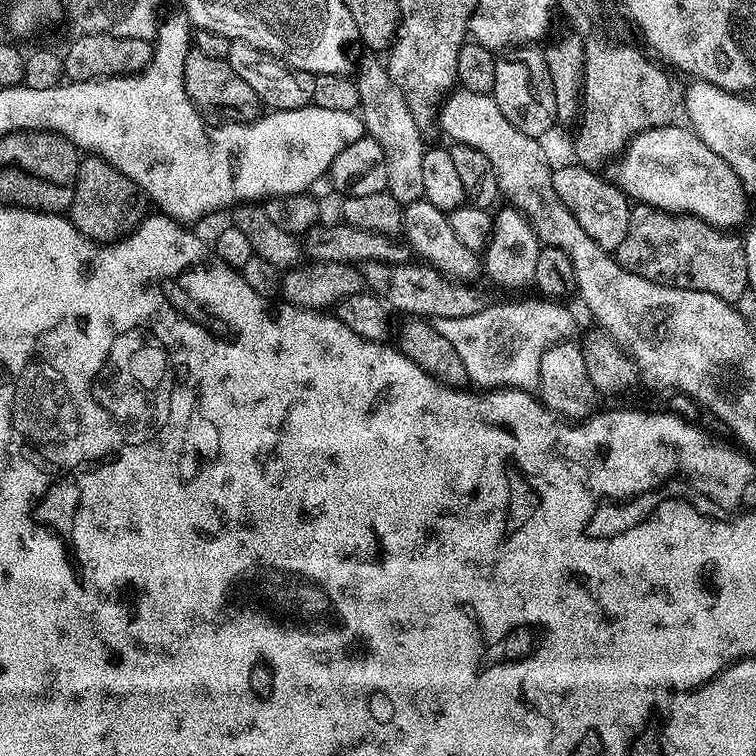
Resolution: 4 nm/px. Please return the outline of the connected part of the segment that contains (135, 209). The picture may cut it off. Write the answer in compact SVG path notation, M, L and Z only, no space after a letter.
M88 154L80 161L78 178L76 179L76 193L72 199L70 209L70 219L82 235L88 236L95 242L112 242L125 234L131 233L132 229L144 219L146 209L144 209L144 196L140 193L140 188L124 172L119 172L105 157L95 154Z

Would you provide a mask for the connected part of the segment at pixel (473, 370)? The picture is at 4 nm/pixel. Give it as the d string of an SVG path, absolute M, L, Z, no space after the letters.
M535 298L536 300L520 300L517 304L496 304L487 306L480 313L474 314L476 320L504 320L504 328L512 328L512 320L520 320L520 368L516 364L500 364L496 368L496 360L492 360L492 368L480 368L480 340L468 340L468 332L464 332L464 324L456 324L456 341L453 344L462 358L462 362L470 365L470 380L474 385L477 380L512 380L512 376L520 376L520 388L536 390L540 386L540 363L542 354L552 344L567 341L568 336L576 328L576 320L568 308L563 308L563 303L547 298Z

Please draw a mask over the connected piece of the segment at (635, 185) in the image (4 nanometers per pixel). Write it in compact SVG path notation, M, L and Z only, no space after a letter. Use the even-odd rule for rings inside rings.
M667 124L639 132L632 141L635 144L636 180L619 183L629 201L641 200L641 205L662 212L697 216L721 230L735 229L732 228L735 224L743 225L749 219L748 193L740 185L734 170L718 158L718 154L714 154L691 127Z

